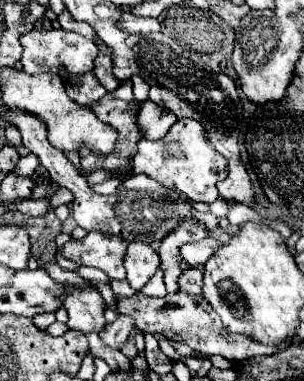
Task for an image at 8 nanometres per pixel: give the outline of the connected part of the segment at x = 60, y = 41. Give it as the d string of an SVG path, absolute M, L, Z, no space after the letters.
M33 29L33 33L25 33L21 37L21 45L23 45L21 63L23 63L25 73L37 75L37 73L67 71L69 75L83 75L83 73L89 73L93 69L93 59L97 57L99 49L89 37L83 37L79 33L71 33L65 29L49 29L51 33L47 33L45 29L41 29L41 31Z

